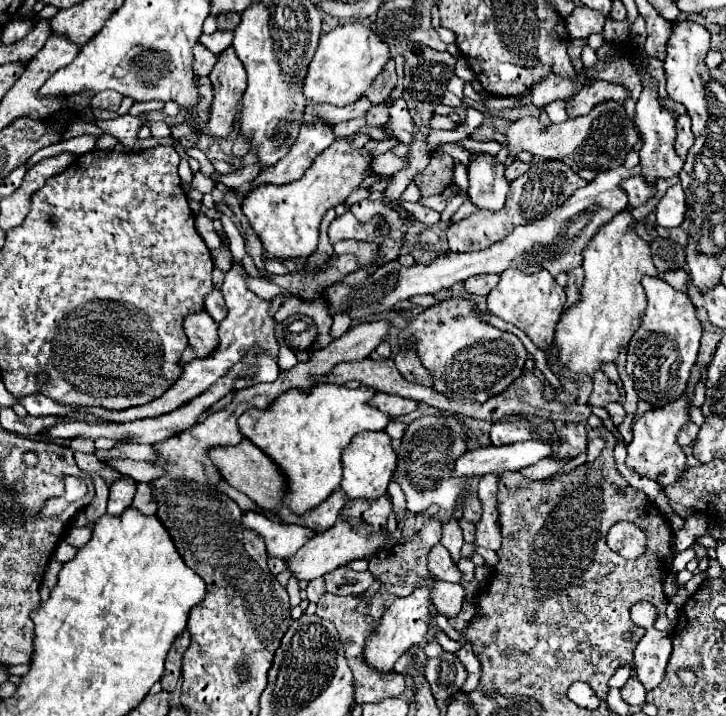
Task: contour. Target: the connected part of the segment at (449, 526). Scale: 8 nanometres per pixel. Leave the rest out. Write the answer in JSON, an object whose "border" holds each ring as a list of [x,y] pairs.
{"border":[[[452,517],[450,521],[443,525],[440,543],[450,551],[452,559],[458,563],[464,539],[462,539],[462,527],[460,527],[460,523],[458,523],[456,517]]]}

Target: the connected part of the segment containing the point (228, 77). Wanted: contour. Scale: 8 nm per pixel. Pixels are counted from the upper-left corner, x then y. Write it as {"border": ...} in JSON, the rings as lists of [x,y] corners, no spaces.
{"border":[[[232,45],[218,55],[210,79],[214,85],[214,103],[212,103],[208,131],[218,137],[226,137],[238,117],[236,105],[242,99],[248,81],[244,65],[240,65],[240,59],[236,57]]]}

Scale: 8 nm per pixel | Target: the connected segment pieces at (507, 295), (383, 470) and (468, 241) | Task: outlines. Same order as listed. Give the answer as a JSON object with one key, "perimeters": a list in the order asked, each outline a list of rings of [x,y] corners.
{"perimeters":[[[[508,269],[500,275],[500,283],[488,293],[488,311],[522,329],[542,351],[546,351],[552,343],[554,327],[562,315],[564,303],[566,291],[548,271],[526,275],[518,269]]],[[[364,431],[354,437],[350,447],[344,451],[342,457],[344,465],[344,479],[342,479],[342,491],[348,499],[366,499],[374,501],[380,499],[388,483],[392,481],[394,469],[396,469],[396,453],[392,449],[392,439],[386,435],[386,431]]],[[[536,161],[530,165],[530,169],[522,177],[518,177],[510,183],[510,193],[506,197],[506,205],[498,213],[480,209],[478,213],[470,215],[468,219],[452,223],[448,227],[448,245],[452,251],[458,251],[458,253],[484,249],[484,247],[500,241],[508,233],[512,233],[514,227],[532,223],[534,219],[544,217],[544,213],[558,209],[578,187],[584,187],[584,185],[586,185],[586,181],[576,171],[572,171],[568,165],[564,165],[562,161]]]]}

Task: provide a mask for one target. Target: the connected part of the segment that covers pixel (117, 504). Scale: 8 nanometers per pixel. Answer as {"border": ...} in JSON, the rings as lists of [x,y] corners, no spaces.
{"border":[[[120,475],[120,479],[116,479],[112,485],[110,485],[110,501],[108,501],[108,513],[110,515],[120,515],[130,503],[132,503],[132,497],[136,493],[136,481],[128,475]]]}

